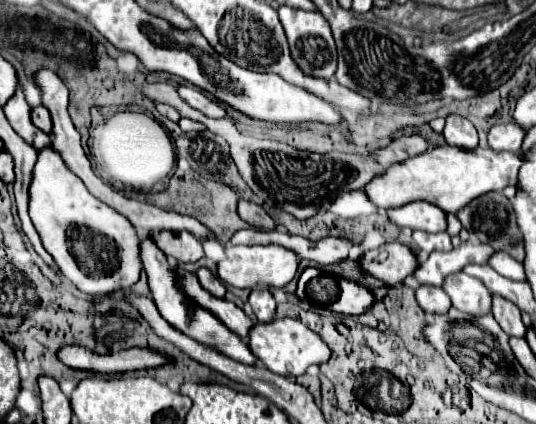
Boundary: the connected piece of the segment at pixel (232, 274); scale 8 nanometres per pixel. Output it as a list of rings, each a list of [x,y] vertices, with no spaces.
[[[227,246],[225,248],[225,260],[221,260],[217,264],[217,276],[223,284],[235,286],[235,288],[255,288],[257,284],[287,286],[293,280],[295,272],[297,272],[297,264],[299,264],[299,258],[283,246]]]

